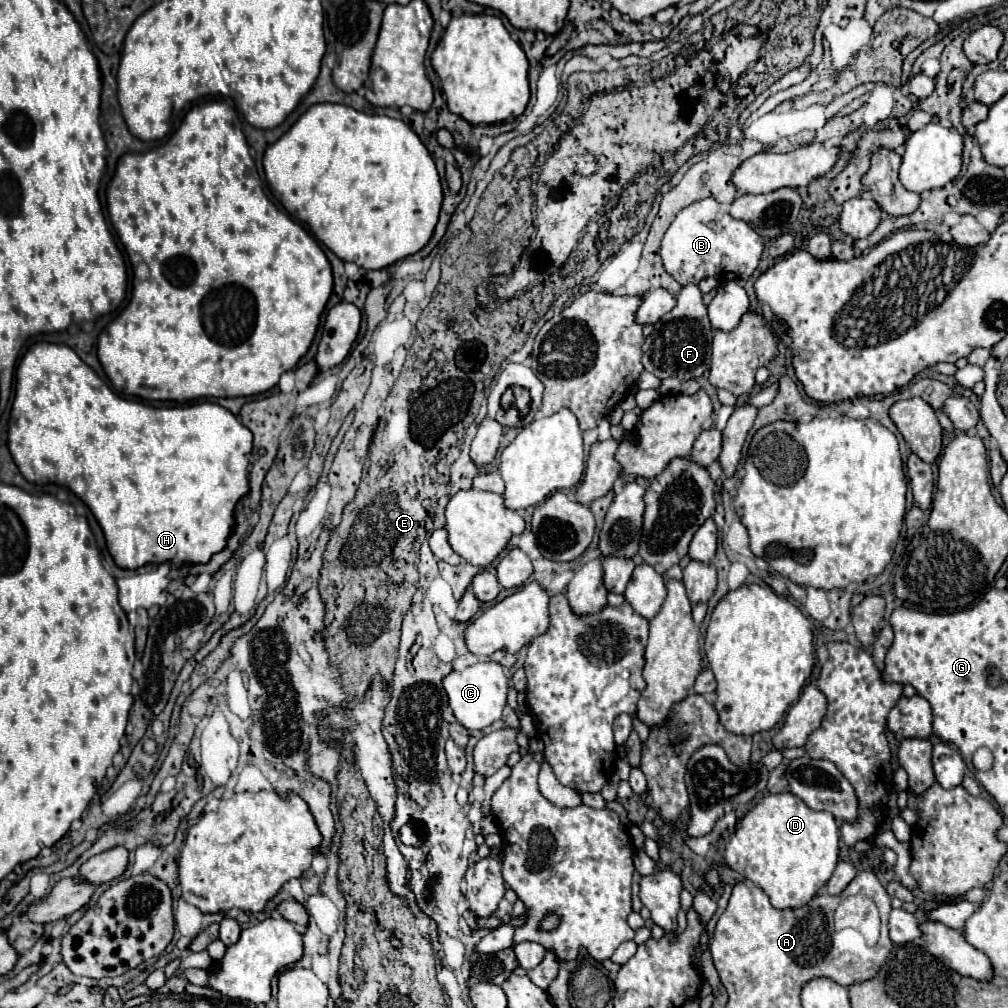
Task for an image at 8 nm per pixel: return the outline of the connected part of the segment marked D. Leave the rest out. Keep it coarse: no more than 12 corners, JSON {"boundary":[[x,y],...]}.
{"boundary":[[790,792],[766,794],[724,862],[772,906],[830,880],[840,828]]}

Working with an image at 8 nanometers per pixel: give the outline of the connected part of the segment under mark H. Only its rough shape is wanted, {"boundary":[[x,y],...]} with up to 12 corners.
{"boundary":[[66,344],[16,370],[8,450],[120,568],[208,562],[252,432],[148,406]]}

